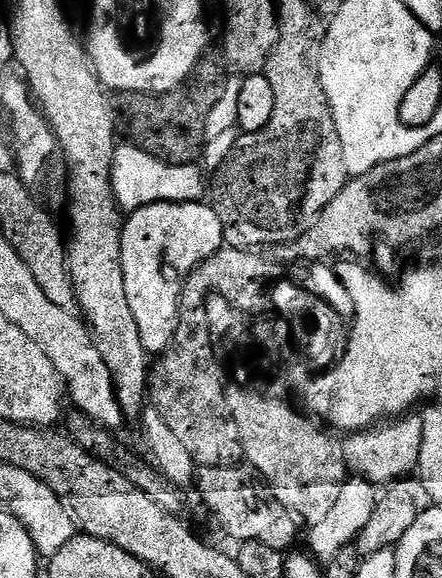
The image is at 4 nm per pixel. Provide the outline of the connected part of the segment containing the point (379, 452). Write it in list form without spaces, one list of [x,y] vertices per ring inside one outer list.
[[[403,415],[369,429],[358,430],[342,442],[343,459],[350,472],[383,487],[400,477],[414,474],[419,468],[423,419],[419,415]]]

